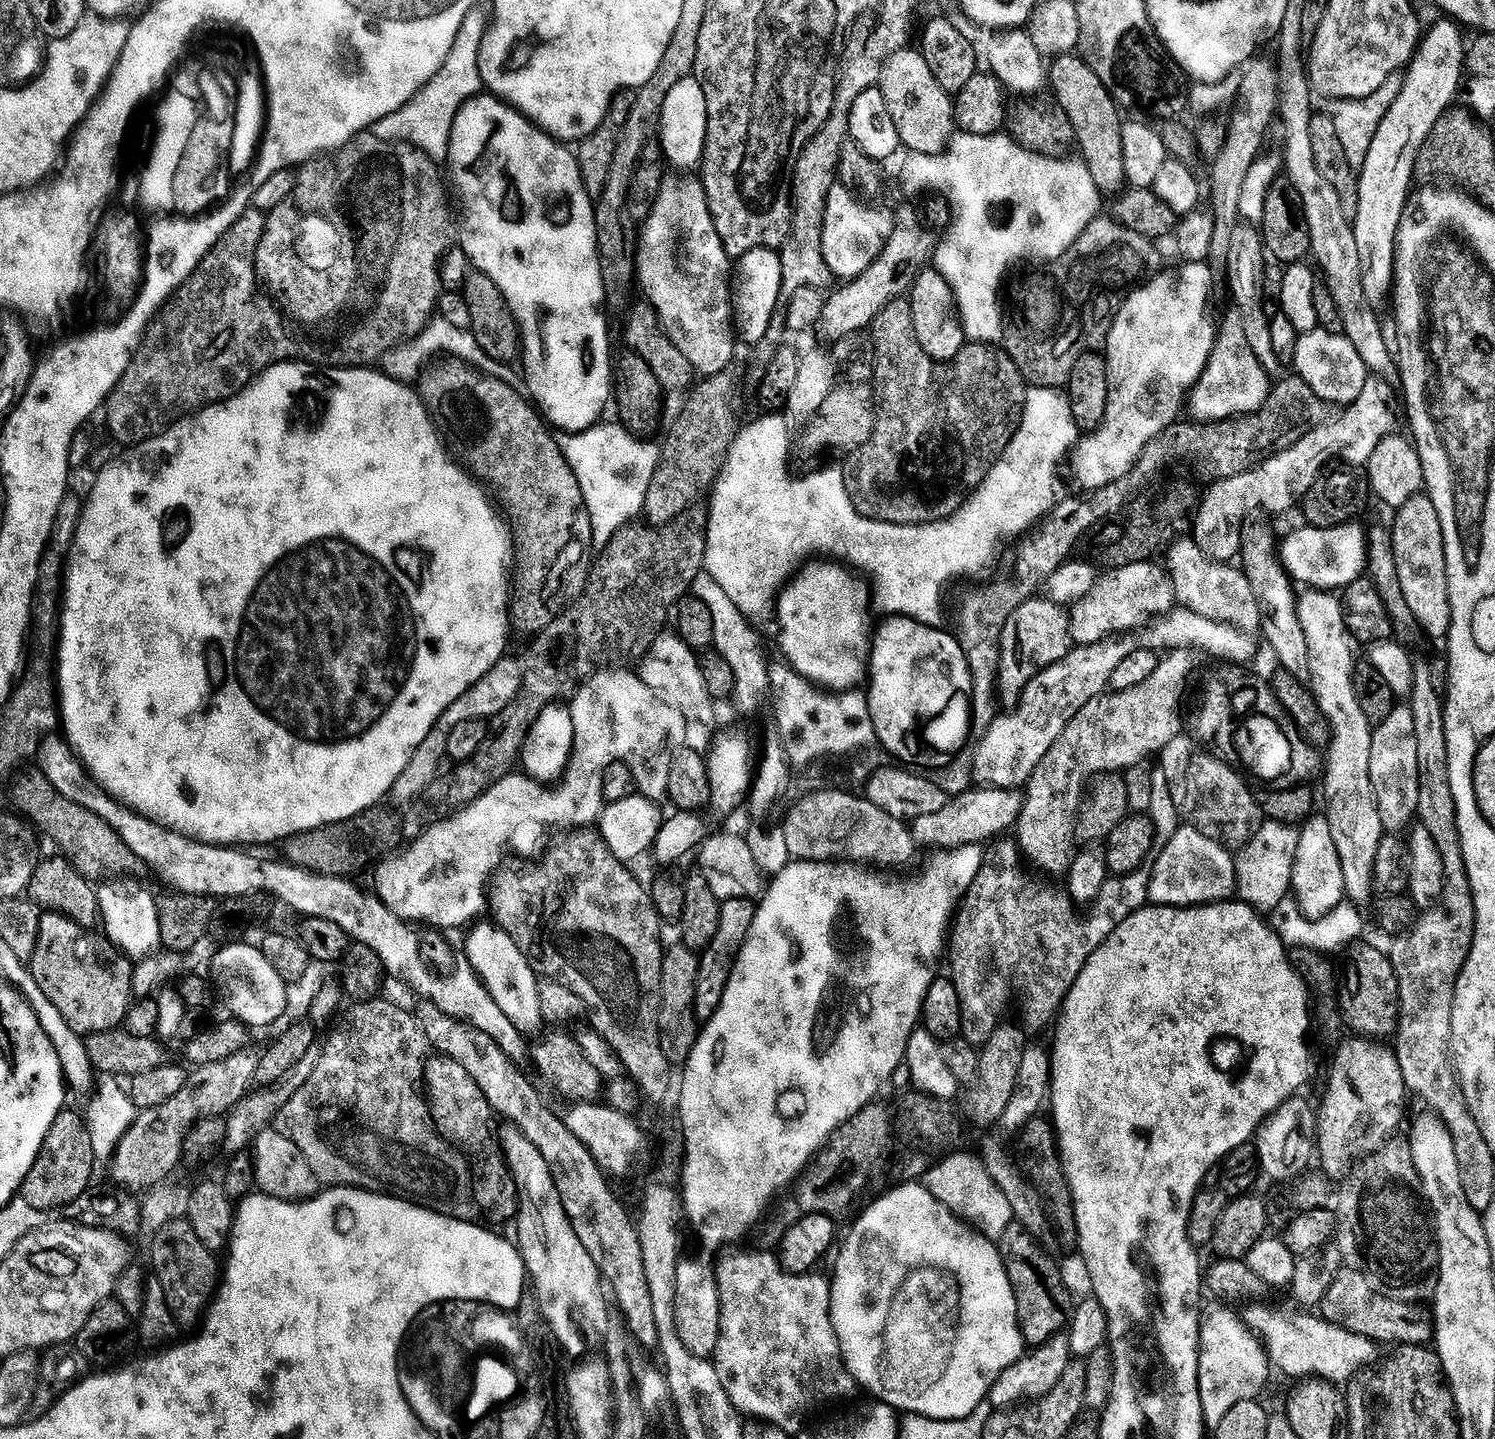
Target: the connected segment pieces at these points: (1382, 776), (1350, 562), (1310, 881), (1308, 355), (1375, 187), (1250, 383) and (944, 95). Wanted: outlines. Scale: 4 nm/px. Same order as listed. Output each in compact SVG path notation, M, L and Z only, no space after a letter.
M1399 703L1391 712L1386 722L1375 727L1371 742L1371 778L1380 800L1380 813L1385 827L1389 829L1407 827L1416 816L1416 806L1420 794L1420 754L1418 738L1415 731L1414 712L1411 705Z
M1303 525L1282 540L1278 548L1279 561L1295 583L1327 592L1340 592L1357 583L1367 569L1367 535L1355 525L1330 530Z
M1318 816L1305 821L1298 846L1297 859L1292 880L1292 894L1298 902L1299 913L1307 919L1310 924L1329 919L1337 907L1345 901L1347 892L1345 890L1345 875L1342 872L1341 858L1338 856L1337 846L1334 844L1333 835L1327 817Z
M1323 330L1303 333L1296 344L1295 375L1300 376L1310 386L1319 400L1329 406L1343 404L1349 406L1362 394L1370 377L1367 366L1358 355L1358 350L1348 341L1347 336L1335 336Z
M1440 18L1429 32L1427 29L1423 33L1416 56L1406 69L1400 94L1393 102L1392 109L1383 113L1383 120L1374 134L1373 145L1366 156L1366 164L1358 172L1358 198L1364 198L1366 204L1380 208L1382 214L1386 214L1382 218L1403 218L1396 216L1403 214L1396 210L1404 210L1407 206L1407 200L1414 188L1413 176L1419 154L1440 128L1440 119L1443 118L1444 111L1455 102L1464 76L1466 80L1466 47L1464 48L1463 34L1465 35L1461 25L1451 18Z
M1239 321L1219 331L1207 369L1186 400L1189 419L1198 425L1221 425L1230 417L1259 414L1267 407L1272 380L1252 354Z
M912 51L897 53L885 62L878 88L890 110L890 118L894 118L901 145L912 154L941 157L958 131L958 112L953 97L938 86L938 78L934 78L934 70L930 70L924 55Z

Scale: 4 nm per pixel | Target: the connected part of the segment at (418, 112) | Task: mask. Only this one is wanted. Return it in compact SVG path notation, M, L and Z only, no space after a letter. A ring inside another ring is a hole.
M486 6L476 8L467 16L443 71L428 83L404 109L373 124L370 129L371 135L378 137L379 140L397 144L419 144L420 147L427 149L428 155L434 154L434 158L448 159L446 144L450 144L452 141L456 116L464 104L477 97L473 92L468 92L468 88L460 88L460 80L452 80L452 70L456 70L464 80L472 78L476 82L474 86L483 86L480 68L480 61L483 59L482 45L492 22L491 9L486 8ZM452 84L456 84L456 88L452 88Z

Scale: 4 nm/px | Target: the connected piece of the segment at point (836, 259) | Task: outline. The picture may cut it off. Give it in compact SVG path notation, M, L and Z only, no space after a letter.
M836 182L829 192L827 204L825 208L825 220L820 229L820 258L829 268L831 275L842 282L850 282L860 277L867 268L873 265L877 257L886 243L886 239L882 236L882 230L878 228L878 224L882 224L880 216L864 212L861 201L854 198L855 194L849 187L841 182Z

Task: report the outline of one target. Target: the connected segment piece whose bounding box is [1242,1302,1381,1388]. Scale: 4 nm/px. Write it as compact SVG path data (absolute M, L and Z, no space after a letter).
M1254 1302L1247 1305L1246 1312L1242 1319L1247 1328L1257 1336L1257 1339L1264 1345L1268 1353L1269 1363L1276 1367L1290 1378L1299 1380L1318 1379L1332 1386L1342 1388L1344 1384L1354 1381L1364 1370L1370 1369L1380 1358L1381 1347L1369 1338L1354 1334L1340 1328L1321 1317L1314 1317L1314 1314L1301 1312L1290 1312L1282 1308L1268 1306L1263 1302Z

